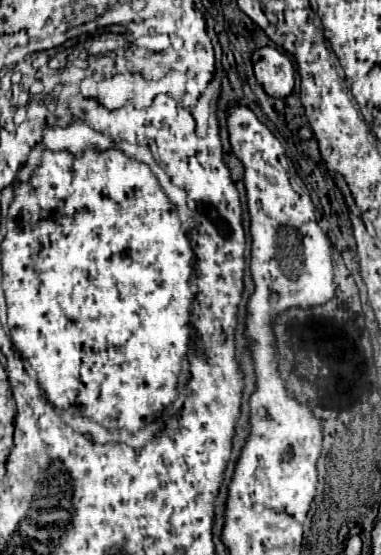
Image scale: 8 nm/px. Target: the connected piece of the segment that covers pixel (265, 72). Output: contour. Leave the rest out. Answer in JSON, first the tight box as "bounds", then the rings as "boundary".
{"bounds":[253,46,295,98],"boundary":[[[273,46],[253,52],[253,70],[257,82],[273,98],[287,98],[295,86],[295,68],[287,54]]]}

